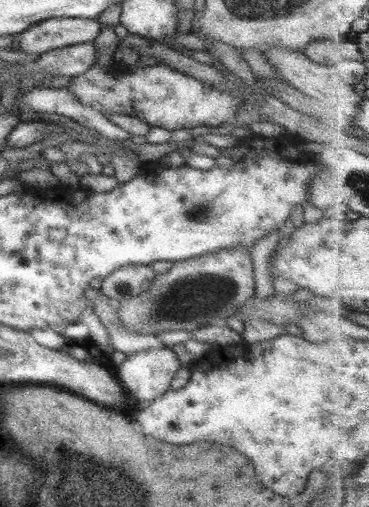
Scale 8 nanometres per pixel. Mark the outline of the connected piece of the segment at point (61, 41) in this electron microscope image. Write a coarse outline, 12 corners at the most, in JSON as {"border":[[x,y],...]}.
{"border":[[50,18],[19,34],[19,53],[94,42],[94,19]]}

